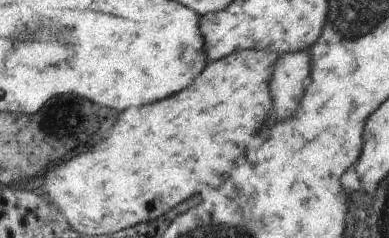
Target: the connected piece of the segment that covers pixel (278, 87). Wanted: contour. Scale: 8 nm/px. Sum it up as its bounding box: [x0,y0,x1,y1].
[270,51,310,122]

